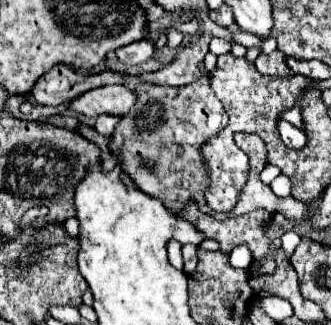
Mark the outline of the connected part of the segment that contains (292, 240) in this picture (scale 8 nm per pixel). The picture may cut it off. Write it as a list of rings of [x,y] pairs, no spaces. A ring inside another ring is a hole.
[[[289,231],[289,233],[285,233],[283,237],[281,237],[281,241],[283,241],[283,251],[285,251],[285,259],[289,261],[291,259],[291,255],[293,255],[293,249],[299,245],[299,235],[297,233],[293,233],[293,231]]]

